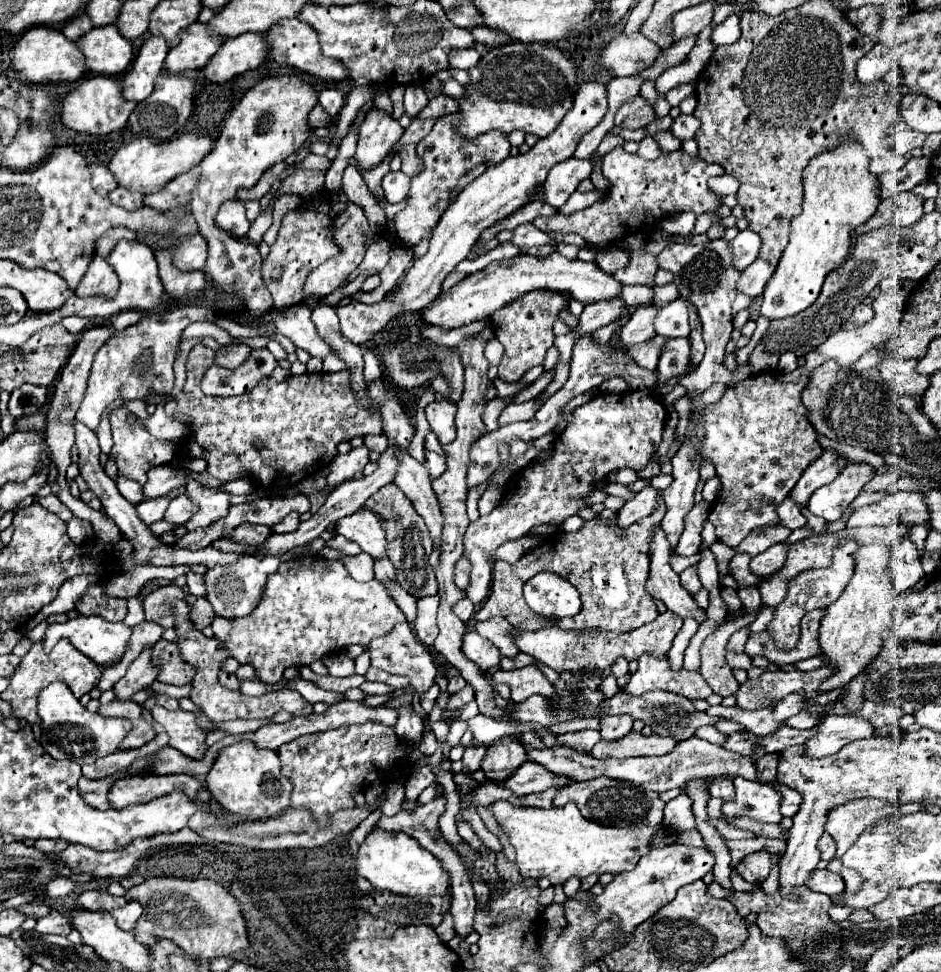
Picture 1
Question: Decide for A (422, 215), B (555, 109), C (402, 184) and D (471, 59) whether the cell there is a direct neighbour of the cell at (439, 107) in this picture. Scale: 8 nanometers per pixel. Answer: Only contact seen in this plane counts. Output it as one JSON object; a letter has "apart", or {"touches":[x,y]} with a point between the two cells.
{"A":{"touches":[444,115]},"B":{"touches":[456,105]},"C":"apart","D":"apart"}

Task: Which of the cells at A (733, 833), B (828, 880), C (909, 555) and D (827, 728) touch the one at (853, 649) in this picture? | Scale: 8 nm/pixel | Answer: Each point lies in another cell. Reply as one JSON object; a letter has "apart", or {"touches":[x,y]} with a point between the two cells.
{"A":"apart","B":"apart","C":{"touches":[893,587]},"D":"apart"}

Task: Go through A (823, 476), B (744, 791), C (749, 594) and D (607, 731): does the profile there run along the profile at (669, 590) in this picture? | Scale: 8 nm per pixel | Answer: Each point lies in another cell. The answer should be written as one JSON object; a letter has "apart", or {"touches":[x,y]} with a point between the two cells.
{"A":"apart","B":"apart","C":"apart","D":"apart"}

